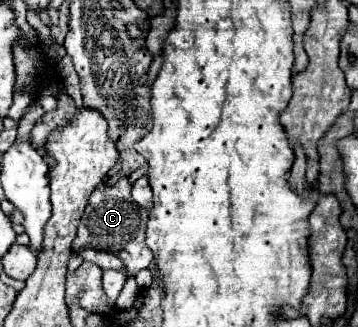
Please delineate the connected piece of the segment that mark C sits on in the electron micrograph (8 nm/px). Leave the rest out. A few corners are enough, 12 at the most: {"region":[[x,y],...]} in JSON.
{"region":[[129,177],[91,193],[73,253],[117,255],[135,275],[153,261],[149,211]]}

